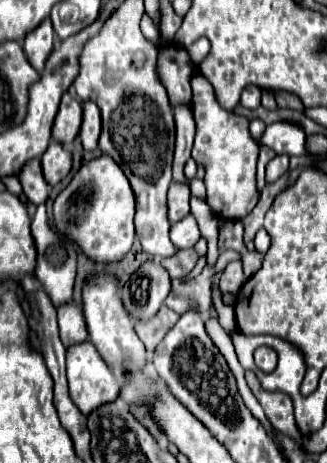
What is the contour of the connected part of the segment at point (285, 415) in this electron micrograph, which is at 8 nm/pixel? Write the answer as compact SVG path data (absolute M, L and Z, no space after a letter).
M250 370L245 371L246 382L259 400L259 404L265 410L265 416L269 418L269 422L285 436L291 436L298 444L302 444L303 436L295 428L295 418L293 412L293 403L291 398L282 392L269 392L262 388L255 373Z

